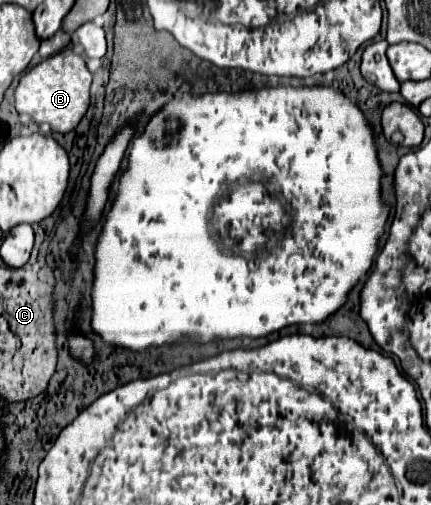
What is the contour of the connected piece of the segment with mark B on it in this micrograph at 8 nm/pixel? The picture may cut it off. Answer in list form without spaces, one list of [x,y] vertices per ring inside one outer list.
[[[70,48],[46,58],[44,62],[40,62],[38,66],[34,66],[32,70],[28,70],[22,78],[20,84],[16,88],[16,112],[18,114],[30,114],[34,122],[42,124],[50,124],[54,132],[70,132],[78,126],[78,122],[82,120],[82,116],[88,110],[88,102],[90,102],[90,84],[92,84],[92,74],[86,68],[84,58],[86,52],[72,52]]]

